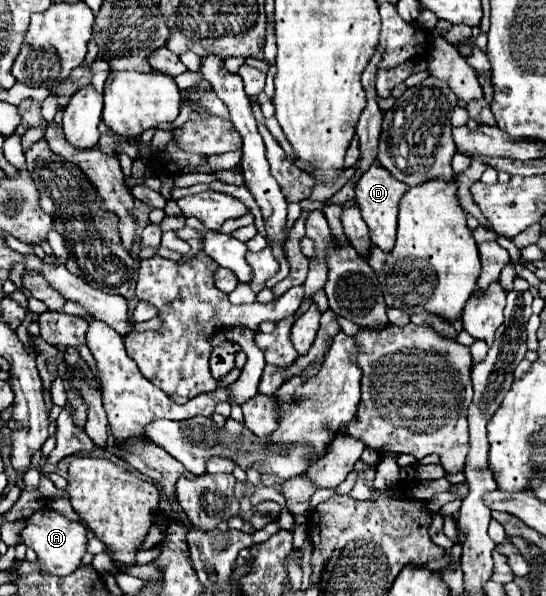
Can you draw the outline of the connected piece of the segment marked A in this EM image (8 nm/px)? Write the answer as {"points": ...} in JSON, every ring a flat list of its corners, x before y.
{"points":[[39,509,31,517,27,517,27,525,21,531,21,539,37,553,39,567,47,575,73,573,81,565,83,553,87,549,87,529,79,521,69,521,65,515,53,509]]}

